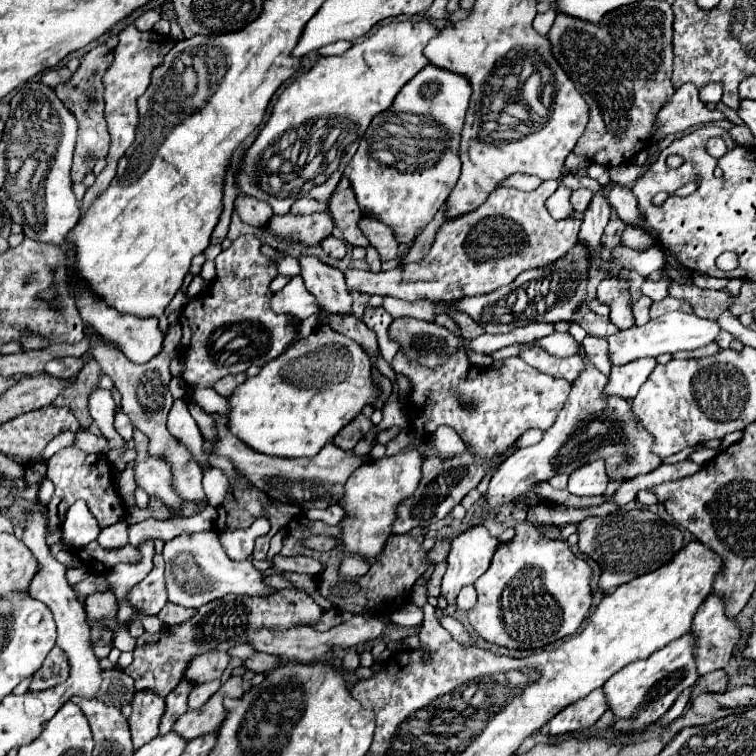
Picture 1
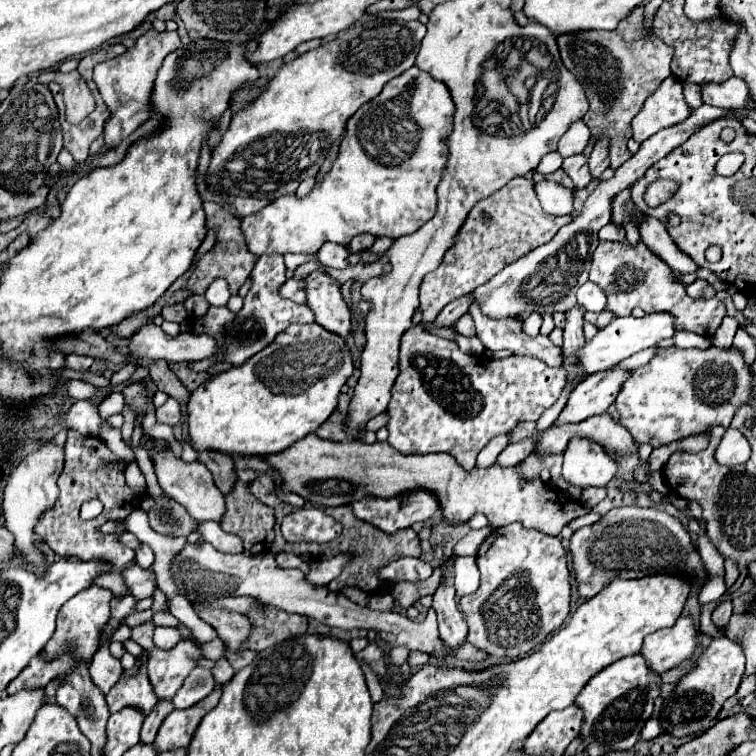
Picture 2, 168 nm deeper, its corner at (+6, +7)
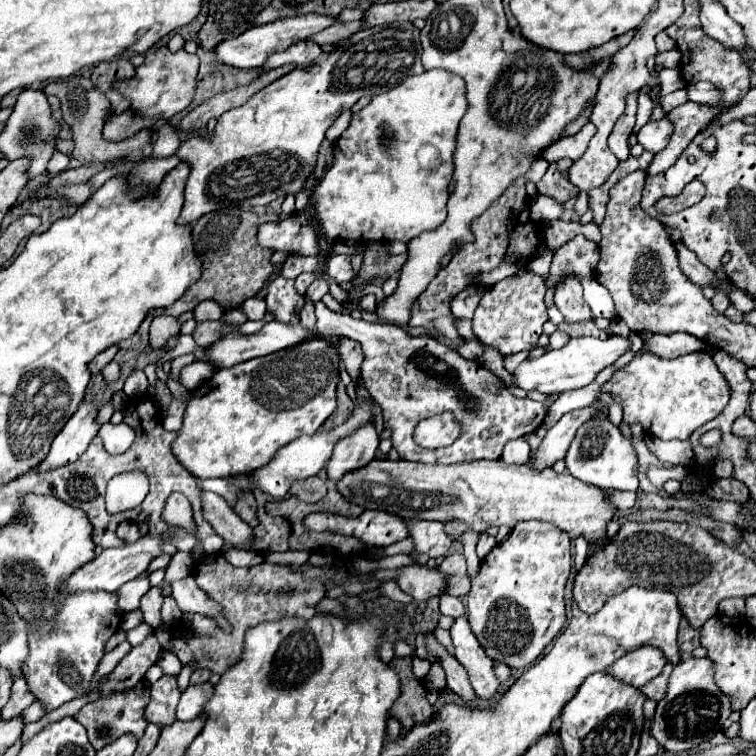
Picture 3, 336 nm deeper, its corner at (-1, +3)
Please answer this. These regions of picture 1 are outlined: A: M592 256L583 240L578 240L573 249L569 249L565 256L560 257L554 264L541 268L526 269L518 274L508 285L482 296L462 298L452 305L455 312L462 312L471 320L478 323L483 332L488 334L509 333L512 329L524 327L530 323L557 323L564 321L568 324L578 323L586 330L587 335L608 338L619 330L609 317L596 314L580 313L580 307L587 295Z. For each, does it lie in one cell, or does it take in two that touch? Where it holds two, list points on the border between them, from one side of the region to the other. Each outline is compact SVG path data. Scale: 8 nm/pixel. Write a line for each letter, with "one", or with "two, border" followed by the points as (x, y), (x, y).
A: one

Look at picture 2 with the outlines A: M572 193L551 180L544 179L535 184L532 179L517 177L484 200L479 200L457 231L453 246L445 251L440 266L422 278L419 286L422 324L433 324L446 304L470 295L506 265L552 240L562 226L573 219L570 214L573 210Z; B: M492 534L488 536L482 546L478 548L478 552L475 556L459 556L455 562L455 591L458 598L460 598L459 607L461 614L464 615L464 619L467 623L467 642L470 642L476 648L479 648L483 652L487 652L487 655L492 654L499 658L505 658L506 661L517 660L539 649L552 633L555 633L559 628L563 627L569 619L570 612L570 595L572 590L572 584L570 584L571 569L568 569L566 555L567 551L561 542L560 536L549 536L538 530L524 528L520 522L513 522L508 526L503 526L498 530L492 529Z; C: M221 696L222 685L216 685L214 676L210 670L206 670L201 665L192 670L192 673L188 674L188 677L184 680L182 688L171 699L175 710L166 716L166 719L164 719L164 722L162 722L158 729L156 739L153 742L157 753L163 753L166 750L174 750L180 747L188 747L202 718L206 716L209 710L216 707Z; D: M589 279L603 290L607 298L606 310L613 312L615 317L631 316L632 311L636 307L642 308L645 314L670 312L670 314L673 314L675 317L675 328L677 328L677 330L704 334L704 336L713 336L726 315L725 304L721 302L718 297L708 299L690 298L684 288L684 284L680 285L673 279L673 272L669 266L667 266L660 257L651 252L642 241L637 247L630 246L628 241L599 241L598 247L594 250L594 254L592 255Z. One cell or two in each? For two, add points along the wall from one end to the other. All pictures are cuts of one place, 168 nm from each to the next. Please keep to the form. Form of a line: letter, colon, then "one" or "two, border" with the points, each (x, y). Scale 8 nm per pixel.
A: two, border (535, 184), (534, 191), (537, 200), (545, 211), (552, 215), (569, 214)
B: two, border (475, 556), (475, 563), (480, 574), (478, 586), (472, 593), (467, 593), (460, 599)
C: two, border (215, 684), (209, 693), (193, 705), (187, 708), (175, 709)
D: one

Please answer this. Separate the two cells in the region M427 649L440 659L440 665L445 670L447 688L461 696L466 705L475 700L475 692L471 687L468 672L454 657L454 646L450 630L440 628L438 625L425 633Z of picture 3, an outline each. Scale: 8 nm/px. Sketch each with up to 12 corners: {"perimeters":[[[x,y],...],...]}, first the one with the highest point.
{"perimeters":[[[438,625],[428,632],[435,636],[447,653],[454,656],[450,630]],[[431,634],[427,649],[440,659],[447,688],[466,705],[475,700],[468,672]]]}

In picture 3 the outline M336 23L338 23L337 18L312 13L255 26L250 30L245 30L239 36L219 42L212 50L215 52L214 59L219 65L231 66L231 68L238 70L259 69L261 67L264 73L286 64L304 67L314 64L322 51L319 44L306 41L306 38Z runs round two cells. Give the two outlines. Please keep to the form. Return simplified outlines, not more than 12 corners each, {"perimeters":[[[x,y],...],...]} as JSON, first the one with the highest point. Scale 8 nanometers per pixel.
{"perimeters":[[[312,13],[219,42],[219,65],[259,69],[269,56],[338,23]],[[302,40],[267,58],[264,73],[294,64],[314,64],[321,54],[316,42]]]}

